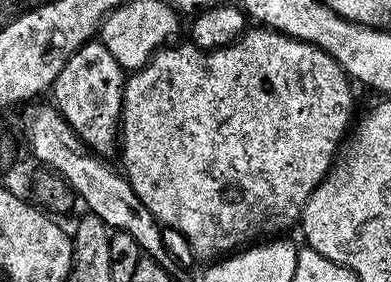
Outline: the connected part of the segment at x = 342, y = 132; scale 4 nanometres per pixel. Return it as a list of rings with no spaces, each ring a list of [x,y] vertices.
[[[254,26],[242,33],[233,44],[224,46],[223,48],[197,48],[192,42],[185,42],[179,48],[170,48],[174,46],[163,46],[151,56],[143,68],[131,71],[126,78],[126,89],[124,90],[124,98],[122,99],[122,122],[120,125],[120,156],[122,152],[122,164],[120,163],[121,171],[126,177],[126,181],[132,186],[132,190],[136,192],[136,198],[140,198],[140,202],[148,208],[154,217],[158,219],[158,223],[167,227],[180,230],[180,234],[184,234],[184,238],[188,238],[188,246],[192,246],[195,257],[199,261],[214,262],[219,258],[225,257],[227,254],[233,254],[243,246],[253,245],[255,242],[265,241],[267,238],[277,237],[285,228],[290,228],[299,223],[302,219],[302,211],[308,202],[308,198],[312,194],[312,190],[319,182],[323,180],[327,172],[330,171],[331,164],[334,163],[334,158],[338,154],[338,149],[342,147],[344,137],[347,135],[348,129],[351,127],[352,119],[350,120],[350,111],[354,108],[354,96],[350,93],[352,87],[351,81],[343,72],[340,65],[332,59],[324,50],[320,50],[318,45],[309,44],[303,40],[293,40],[290,36],[286,36],[282,32],[275,32],[273,28],[265,26]]]

